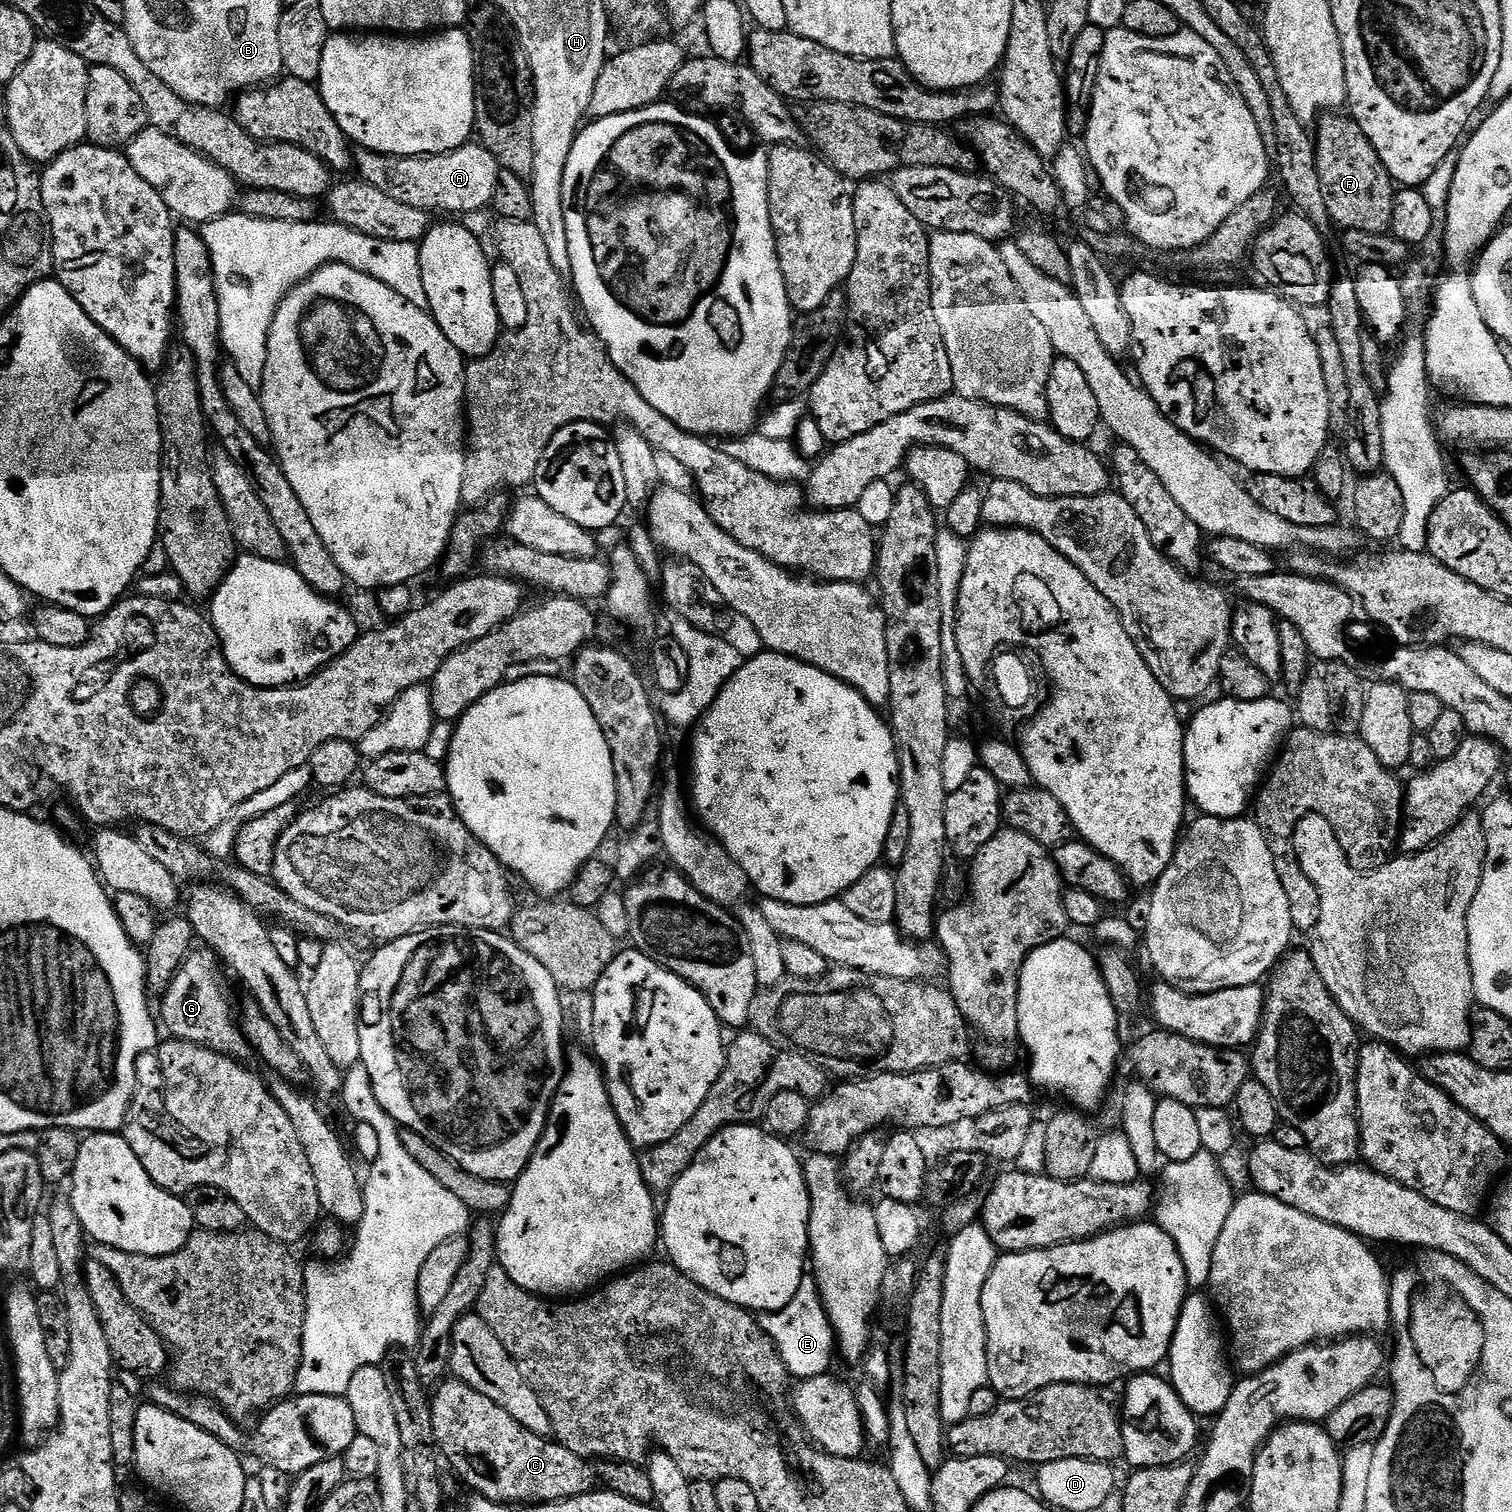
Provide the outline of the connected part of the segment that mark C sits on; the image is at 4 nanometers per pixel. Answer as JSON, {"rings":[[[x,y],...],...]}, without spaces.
{"rings":[[[445,1378],[430,1396],[436,1447],[475,1495],[499,1504],[549,1504],[581,1496],[597,1487],[596,1464],[566,1450],[555,1439],[539,1436],[514,1422],[498,1402],[478,1394],[466,1382]]]}

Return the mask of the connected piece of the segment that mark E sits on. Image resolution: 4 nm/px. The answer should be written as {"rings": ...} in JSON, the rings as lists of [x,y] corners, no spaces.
{"rings":[[[804,1279],[802,1286],[798,1286],[798,1294],[794,1294],[794,1298],[790,1298],[790,1302],[782,1306],[782,1310],[765,1312],[759,1317],[759,1321],[761,1328],[774,1342],[782,1362],[788,1367],[789,1377],[802,1381],[829,1375],[832,1352],[834,1356],[838,1345],[815,1279]]]}

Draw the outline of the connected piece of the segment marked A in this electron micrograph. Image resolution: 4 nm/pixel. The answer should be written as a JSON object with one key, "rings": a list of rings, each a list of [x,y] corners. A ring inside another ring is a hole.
{"rings":[[[479,142],[463,144],[452,152],[443,152],[437,156],[384,156],[381,152],[360,150],[354,156],[354,168],[359,179],[370,182],[370,186],[378,186],[382,194],[390,194],[390,198],[398,198],[398,202],[406,202],[406,206],[422,208],[429,214],[440,212],[476,212],[479,208],[488,208],[494,198],[494,186],[498,186],[498,174],[502,171],[494,154]]]}

